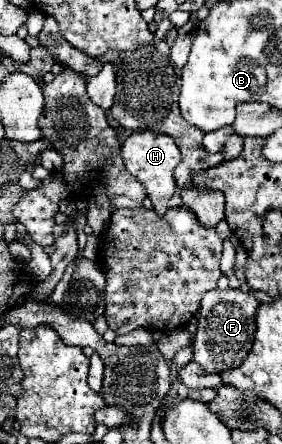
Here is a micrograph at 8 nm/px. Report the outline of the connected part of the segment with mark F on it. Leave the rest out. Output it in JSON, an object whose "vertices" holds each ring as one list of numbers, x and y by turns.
{"vertices":[[213,289,201,301,201,317,193,343,193,359,207,371,221,375,227,369,239,367,255,341,255,313,261,303,241,289]]}

